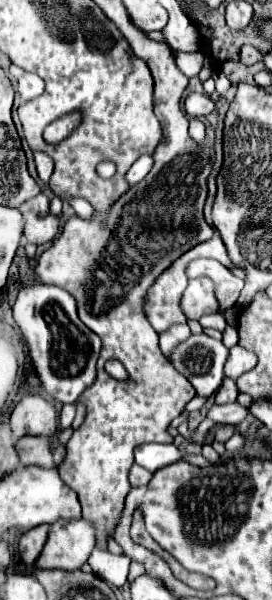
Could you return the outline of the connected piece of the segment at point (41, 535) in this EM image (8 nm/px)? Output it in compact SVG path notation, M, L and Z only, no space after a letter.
M42 524L42 526L32 528L32 530L22 534L18 550L20 550L20 556L26 564L34 564L38 560L38 556L42 554L42 548L48 540L48 530L50 530L50 526Z

